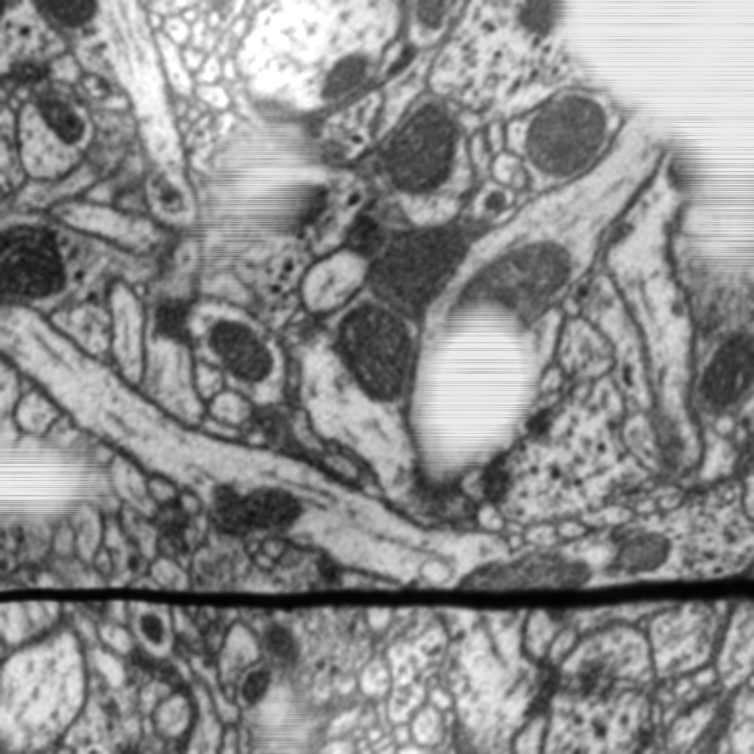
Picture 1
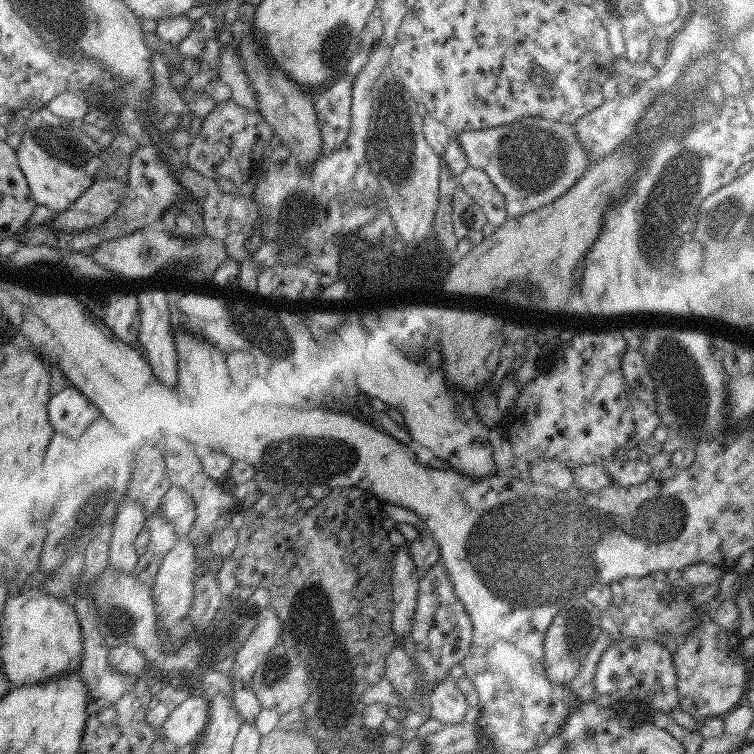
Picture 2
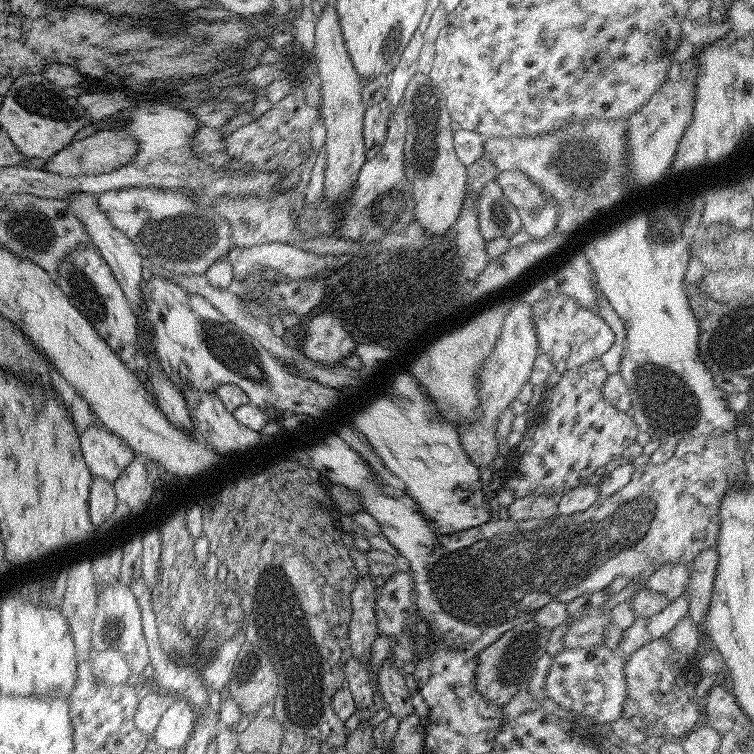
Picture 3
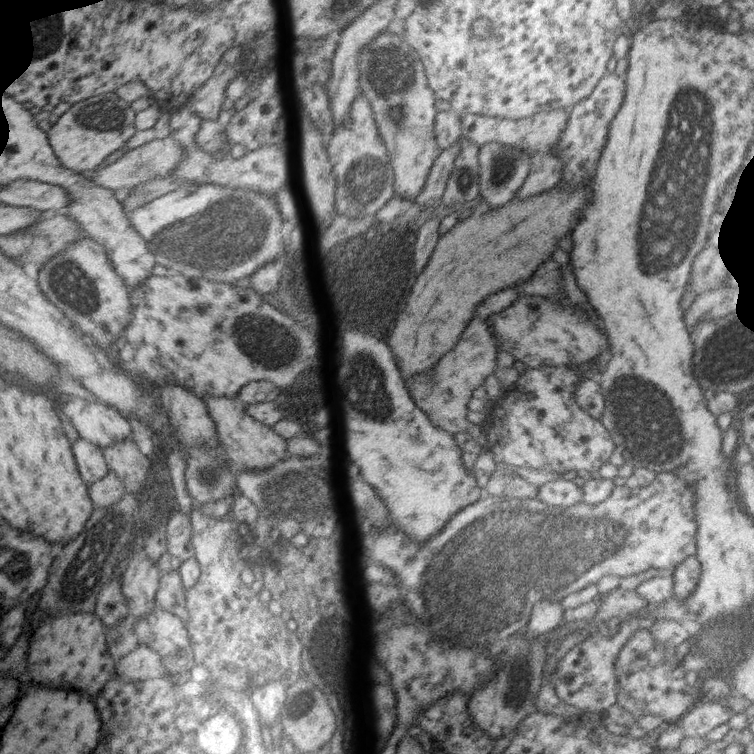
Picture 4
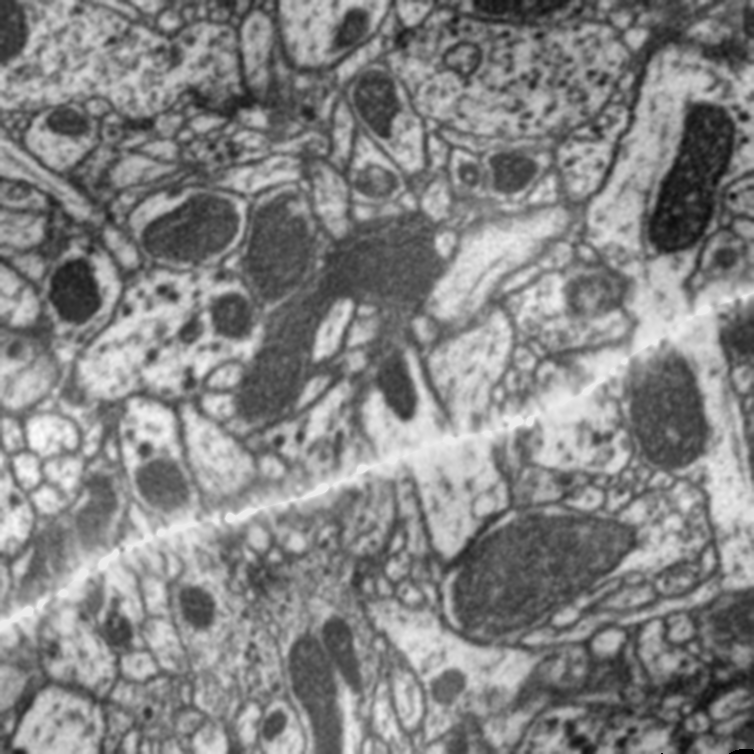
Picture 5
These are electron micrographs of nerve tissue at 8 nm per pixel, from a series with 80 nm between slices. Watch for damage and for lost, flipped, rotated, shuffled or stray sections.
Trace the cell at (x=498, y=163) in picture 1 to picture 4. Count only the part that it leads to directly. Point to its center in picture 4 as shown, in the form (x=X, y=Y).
(x=503, y=170)

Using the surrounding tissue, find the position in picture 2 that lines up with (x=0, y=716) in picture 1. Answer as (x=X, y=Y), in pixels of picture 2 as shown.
(x=5, y=742)

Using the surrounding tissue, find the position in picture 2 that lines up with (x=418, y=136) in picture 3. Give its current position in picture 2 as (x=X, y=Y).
(x=384, y=125)

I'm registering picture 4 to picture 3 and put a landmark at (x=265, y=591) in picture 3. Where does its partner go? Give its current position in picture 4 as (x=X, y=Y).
(x=322, y=634)

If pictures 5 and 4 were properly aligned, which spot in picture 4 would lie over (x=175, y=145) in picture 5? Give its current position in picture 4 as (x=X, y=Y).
(x=209, y=125)

